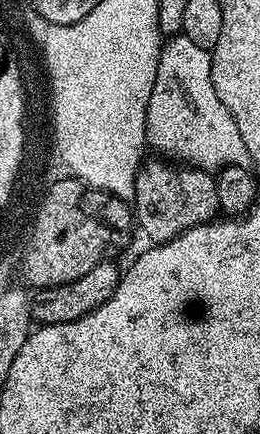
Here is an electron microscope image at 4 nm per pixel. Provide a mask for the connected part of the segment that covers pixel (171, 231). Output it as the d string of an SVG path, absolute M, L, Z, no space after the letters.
M156 160L141 165L137 172L136 195L134 199L134 222L140 225L140 230L149 239L152 244L163 244L174 240L184 231L195 226L207 226L220 214L220 205L218 204L218 188L216 179L209 171L197 170L195 168L185 168L180 164L169 164L164 160Z

